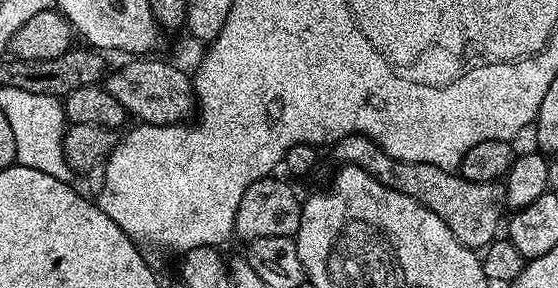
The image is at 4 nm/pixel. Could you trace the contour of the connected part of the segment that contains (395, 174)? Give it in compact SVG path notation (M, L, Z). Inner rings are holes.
M352 133L349 137L344 137L341 141L335 142L331 146L330 152L332 152L333 159L337 161L337 166L353 165L358 167L362 171L366 171L378 183L382 183L402 195L410 195L410 199L414 199L418 203L422 203L422 207L434 211L434 215L438 215L438 219L442 219L442 223L446 223L446 227L450 227L452 234L468 249L473 251L483 250L497 240L499 233L496 232L499 229L501 232L502 218L506 213L503 184L491 181L474 183L473 181L467 181L465 177L459 176L455 172L439 169L430 163L399 161L390 155L386 155L386 151L382 151L382 147L378 147L370 138L364 137L360 133Z

